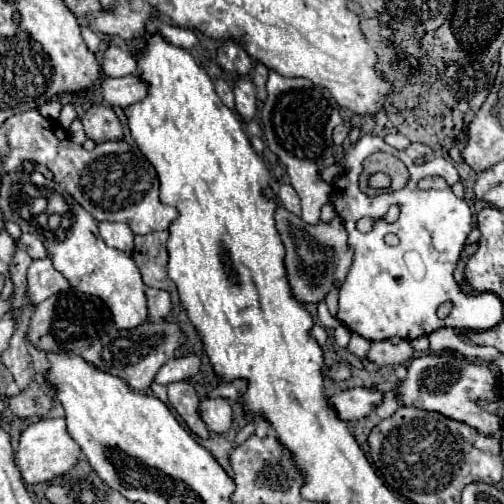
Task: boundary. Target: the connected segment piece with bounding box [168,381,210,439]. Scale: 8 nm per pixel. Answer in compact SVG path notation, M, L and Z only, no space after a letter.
M186 381L180 383L170 383L168 385L168 399L172 403L172 407L178 411L178 415L184 419L184 423L200 437L200 439L208 439L210 433L200 417L200 399L194 391L194 387Z

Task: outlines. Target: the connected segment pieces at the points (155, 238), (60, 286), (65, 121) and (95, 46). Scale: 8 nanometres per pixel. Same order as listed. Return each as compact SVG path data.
M168 231L134 237L132 259L136 261L146 287L168 289L172 285L172 281L168 279L168 273L166 273L166 265L168 265L166 243L168 243L168 237L170 237Z
M46 255L44 259L34 259L28 267L28 287L26 287L26 301L30 305L38 305L46 301L50 295L66 291L70 283L58 273L52 265L52 257Z
M64 105L64 107L62 107L62 113L60 113L60 117L58 117L58 123L60 123L64 129L68 129L74 119L76 119L74 107L72 107L72 105Z
M82 27L82 37L84 37L84 41L86 41L86 45L88 45L88 49L92 51L92 53L98 53L100 51L100 37L90 29L90 27Z

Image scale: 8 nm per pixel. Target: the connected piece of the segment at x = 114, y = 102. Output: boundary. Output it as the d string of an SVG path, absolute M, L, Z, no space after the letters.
M128 75L120 79L104 79L100 85L104 101L112 107L128 107L142 101L148 95L148 83L138 75Z

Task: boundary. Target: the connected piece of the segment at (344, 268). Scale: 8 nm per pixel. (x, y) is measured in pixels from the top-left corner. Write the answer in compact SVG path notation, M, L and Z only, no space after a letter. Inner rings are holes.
M278 207L276 227L286 247L286 271L296 299L302 303L322 301L326 293L332 289L332 283L336 279L344 281L344 275L348 273L348 267L352 263L352 251L348 251L346 245L348 235L344 231L344 225L340 223L338 217L330 225L326 223L318 223L316 227L304 225L300 217L284 211L284 207Z

